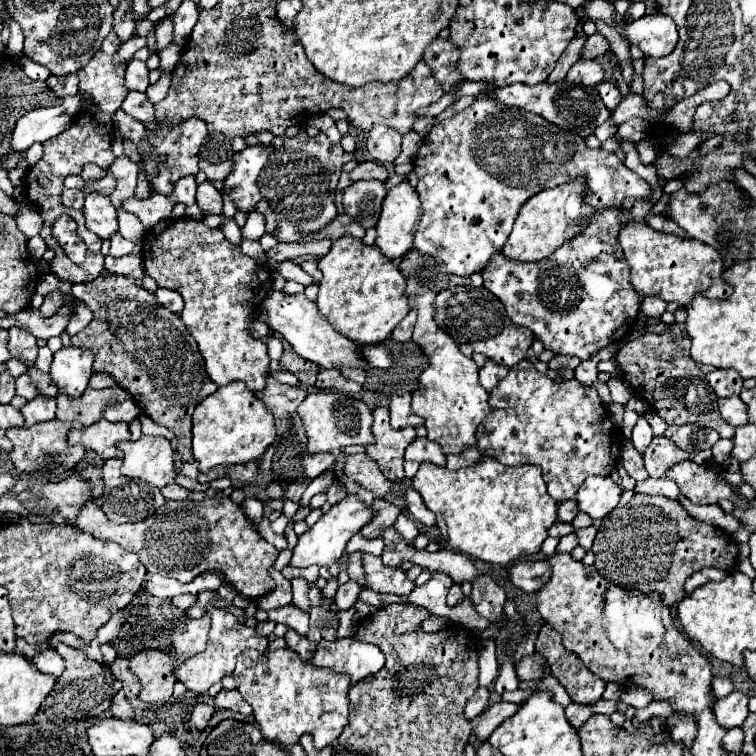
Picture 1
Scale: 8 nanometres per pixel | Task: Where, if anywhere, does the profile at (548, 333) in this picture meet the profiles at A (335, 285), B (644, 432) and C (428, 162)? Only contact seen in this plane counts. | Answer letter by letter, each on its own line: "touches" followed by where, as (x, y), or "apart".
A: apart
B: apart
C: touches (489, 260)

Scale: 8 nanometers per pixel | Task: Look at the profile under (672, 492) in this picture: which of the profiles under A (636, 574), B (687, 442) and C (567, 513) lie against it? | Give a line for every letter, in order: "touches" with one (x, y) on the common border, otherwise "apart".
A: touches (658, 494)
B: apart
C: apart

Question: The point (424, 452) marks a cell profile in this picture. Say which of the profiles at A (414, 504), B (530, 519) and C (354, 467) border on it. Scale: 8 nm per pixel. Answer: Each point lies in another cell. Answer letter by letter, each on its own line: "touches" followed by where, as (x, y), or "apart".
A: apart
B: touches (433, 463)
C: apart

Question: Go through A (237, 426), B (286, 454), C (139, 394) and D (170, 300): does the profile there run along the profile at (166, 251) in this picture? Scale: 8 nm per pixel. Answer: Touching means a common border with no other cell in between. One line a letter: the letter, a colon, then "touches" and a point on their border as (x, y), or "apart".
A: touches (242, 382)
B: touches (265, 385)
C: touches (198, 350)
D: touches (178, 294)

